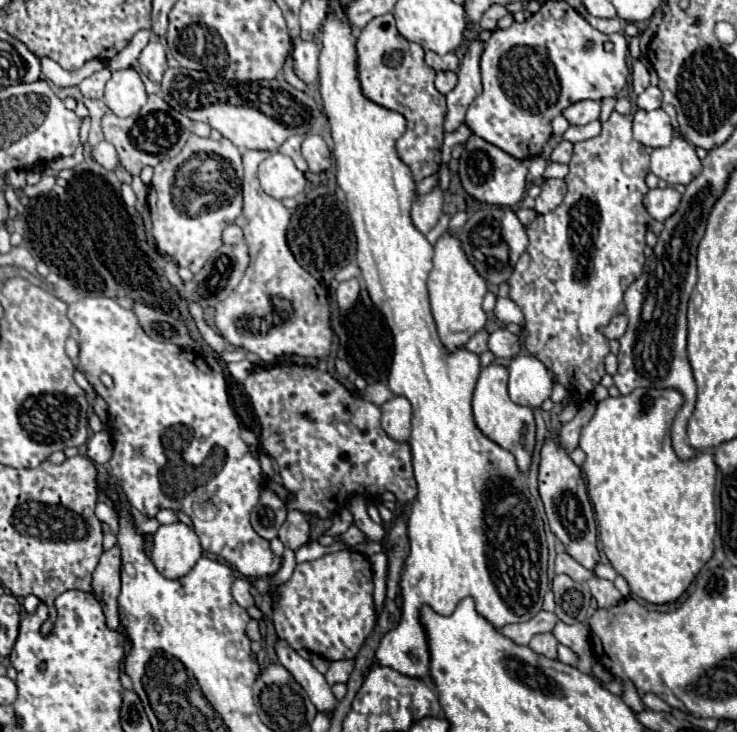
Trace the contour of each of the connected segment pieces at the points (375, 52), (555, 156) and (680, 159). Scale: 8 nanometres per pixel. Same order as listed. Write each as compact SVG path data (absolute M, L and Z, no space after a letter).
M391 13L371 19L363 27L363 31L357 35L357 79L361 83L361 91L373 103L377 103L377 105L381 105L385 109L397 111L407 119L407 129L397 139L395 147L397 147L399 159L411 169L415 183L419 183L421 179L425 179L425 177L429 177L429 175L439 171L439 153L441 153L441 145L443 145L441 123L445 119L445 95L435 89L435 85L433 85L435 69L425 63L423 55L425 53L423 53L421 45L409 43L407 39L401 39L401 35L397 33L395 19L393 19Z
M561 141L561 143L553 149L553 153L551 153L551 161L569 163L569 161L571 161L571 155L573 155L573 143Z
M673 137L669 147L653 149L651 173L671 185L689 185L701 173L701 161L691 143L681 137Z

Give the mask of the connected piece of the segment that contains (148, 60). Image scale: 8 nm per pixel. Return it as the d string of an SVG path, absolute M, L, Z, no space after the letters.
M151 39L151 41L147 43L147 47L141 51L139 65L141 65L141 71L143 71L153 83L161 83L163 73L167 71L167 51L165 51L165 47L159 43L159 39Z

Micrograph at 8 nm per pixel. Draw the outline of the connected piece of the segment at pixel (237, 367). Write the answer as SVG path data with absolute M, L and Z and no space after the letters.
M243 359L243 361L239 361L239 363L229 363L229 365L227 365L227 369L229 369L229 373L231 373L231 377L233 377L235 381L243 381L243 379L249 375L251 367L253 367L253 365L251 365L247 359Z

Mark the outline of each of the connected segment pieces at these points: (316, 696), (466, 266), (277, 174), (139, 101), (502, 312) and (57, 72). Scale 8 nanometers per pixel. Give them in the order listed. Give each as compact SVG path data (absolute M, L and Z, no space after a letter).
M277 637L277 641L275 641L275 653L279 657L279 663L307 691L313 705L323 713L333 713L337 699L333 699L331 687L327 685L325 677L281 637Z
M443 235L435 243L433 269L429 273L427 287L429 287L433 319L445 351L453 353L455 349L465 347L465 343L485 327L487 317L485 317L485 311L481 309L481 303L487 293L487 283L477 275L477 271L473 271L473 265L465 259L459 239L451 235Z
M271 153L259 165L259 183L263 191L275 199L295 197L305 189L305 175L295 167L293 159L283 153Z
M135 69L115 71L105 87L103 101L117 117L129 117L137 113L147 101L147 93L139 73Z
M497 297L497 305L495 305L495 311L493 313L495 313L495 317L499 321L505 321L505 317L509 317L509 321L523 325L523 313L521 313L521 309L511 299Z
M41 59L41 71L43 71L43 75L45 75L49 81L53 81L57 87L75 87L75 85L79 85L87 75L91 75L91 73L103 69L103 67L105 67L105 63L99 61L99 59L95 59L95 61L85 63L79 71L65 71L65 69L59 67L53 59Z

